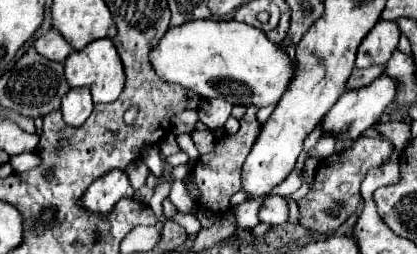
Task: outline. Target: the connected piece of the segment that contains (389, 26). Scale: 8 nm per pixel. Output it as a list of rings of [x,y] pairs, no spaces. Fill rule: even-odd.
[[[379,20],[377,26],[363,38],[359,50],[357,50],[357,68],[369,68],[375,64],[385,64],[393,50],[397,50],[401,38],[401,30],[395,22]]]

